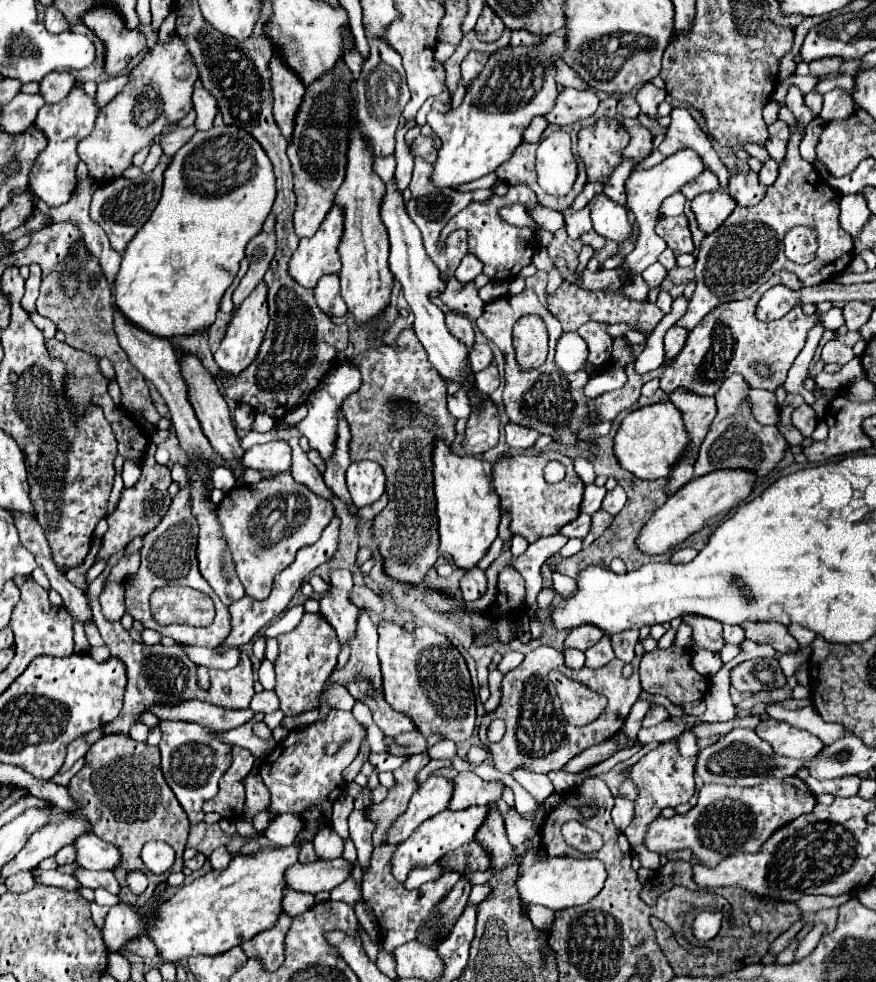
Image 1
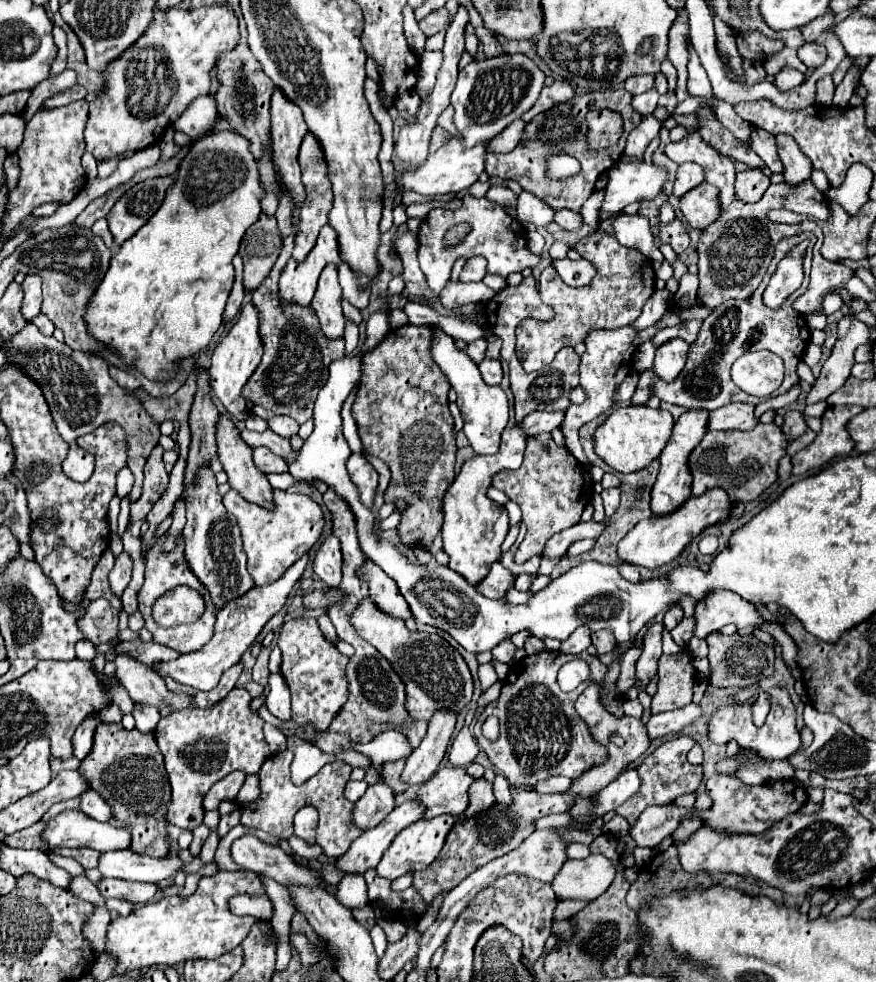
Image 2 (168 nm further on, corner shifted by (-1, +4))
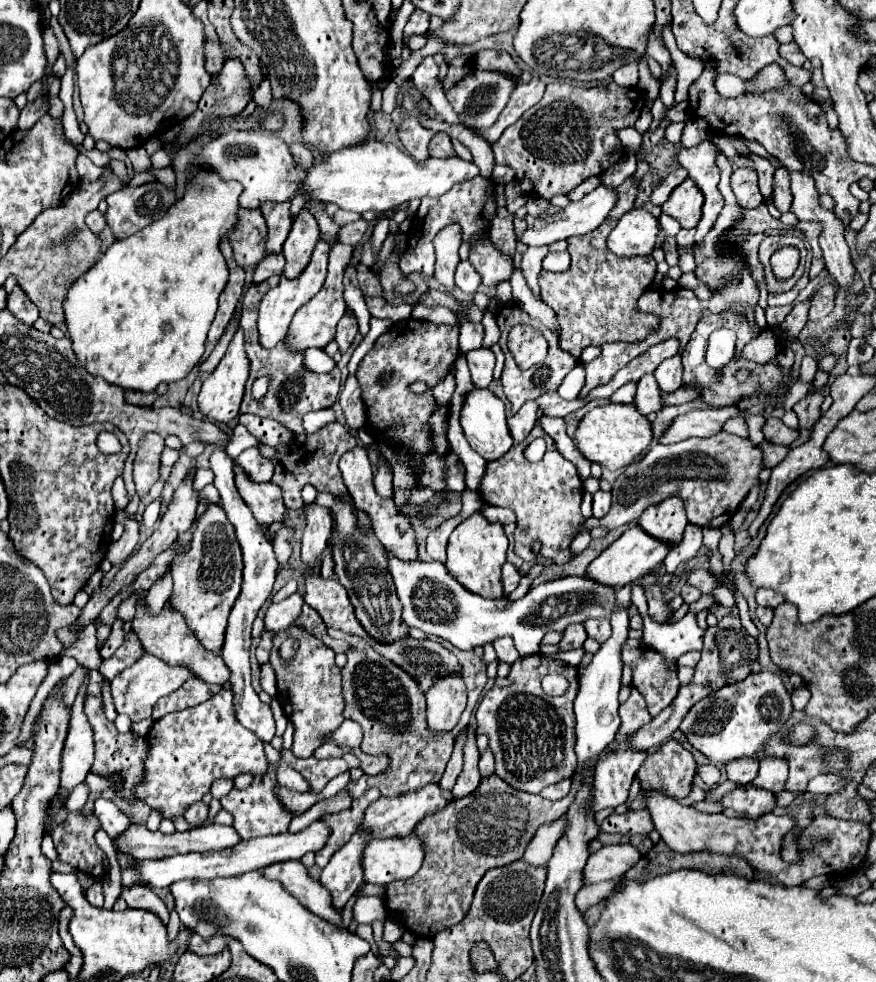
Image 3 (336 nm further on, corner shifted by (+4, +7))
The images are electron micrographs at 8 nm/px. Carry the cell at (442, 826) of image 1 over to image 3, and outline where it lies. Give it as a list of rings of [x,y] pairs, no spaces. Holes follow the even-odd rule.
[[[416,836],[372,840],[364,848],[364,882],[386,886],[392,880],[412,878],[424,860],[424,846]]]

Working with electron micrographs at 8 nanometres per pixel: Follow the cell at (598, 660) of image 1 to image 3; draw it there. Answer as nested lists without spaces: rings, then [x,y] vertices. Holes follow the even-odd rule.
[[[596,618],[596,620],[586,620],[584,622],[584,626],[586,626],[586,632],[588,632],[588,636],[590,638],[594,638],[596,642],[606,642],[608,638],[610,638],[610,634],[612,634],[612,626],[608,624],[608,620],[604,620],[604,618]]]

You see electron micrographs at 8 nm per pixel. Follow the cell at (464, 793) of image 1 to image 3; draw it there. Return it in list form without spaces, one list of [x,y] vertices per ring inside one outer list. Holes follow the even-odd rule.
[[[428,784],[418,792],[410,792],[410,794],[402,794],[396,798],[378,798],[376,802],[372,802],[366,812],[364,812],[364,820],[360,822],[358,830],[366,830],[370,832],[370,840],[378,840],[378,838],[398,838],[398,836],[408,836],[414,826],[430,812],[436,812],[440,808],[444,808],[450,800],[452,800],[452,792],[442,790],[438,784]]]

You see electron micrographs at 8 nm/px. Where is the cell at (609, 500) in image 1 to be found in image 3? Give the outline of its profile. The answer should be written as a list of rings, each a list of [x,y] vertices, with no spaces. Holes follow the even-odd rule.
[[[598,490],[594,494],[594,506],[592,506],[592,512],[596,518],[604,518],[608,514],[608,508],[610,508],[610,492],[602,492]]]

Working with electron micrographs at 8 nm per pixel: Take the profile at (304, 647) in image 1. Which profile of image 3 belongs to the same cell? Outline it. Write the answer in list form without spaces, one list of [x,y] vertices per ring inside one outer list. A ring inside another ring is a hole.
[[[290,626],[288,630],[274,636],[274,646],[270,652],[270,664],[276,672],[278,682],[278,702],[286,718],[294,724],[294,744],[292,754],[298,758],[310,758],[318,746],[342,724],[344,716],[344,698],[340,686],[340,668],[334,664],[334,652],[308,634],[304,628]],[[286,638],[296,638],[300,648],[290,664],[282,664],[278,658],[278,648]]]

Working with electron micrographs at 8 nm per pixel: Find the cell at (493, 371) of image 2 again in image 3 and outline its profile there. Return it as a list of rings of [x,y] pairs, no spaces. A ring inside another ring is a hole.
[[[476,348],[466,354],[468,368],[472,374],[472,382],[476,388],[488,388],[492,382],[492,370],[494,370],[494,352],[490,348]]]

